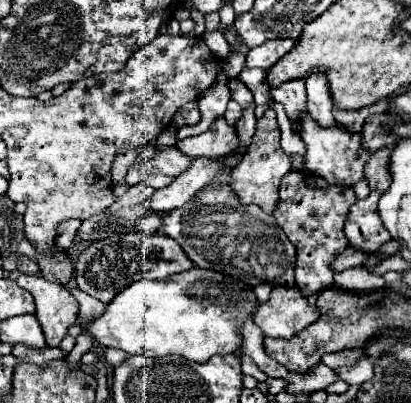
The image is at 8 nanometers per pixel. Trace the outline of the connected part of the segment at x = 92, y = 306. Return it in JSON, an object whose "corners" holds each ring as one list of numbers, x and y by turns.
{"corners":[[66,285,66,289,70,289,70,293,72,293,72,295,78,299,78,303,80,303,80,311,78,311,80,323,88,323,90,319,96,319,96,317,104,311,104,303,100,303,98,299,94,299,94,297,90,297,90,295,86,295,86,293,82,293,82,291,70,287,70,285]]}

